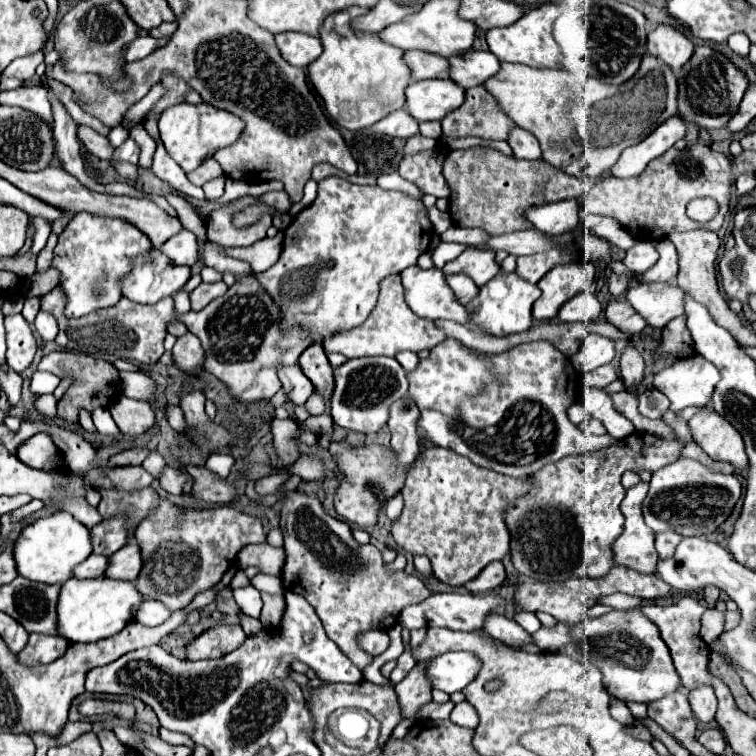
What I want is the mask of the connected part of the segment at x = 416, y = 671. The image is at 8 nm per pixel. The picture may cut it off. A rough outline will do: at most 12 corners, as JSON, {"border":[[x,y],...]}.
{"border":[[428,661],[418,663],[398,685],[402,715],[416,721],[432,701]]}

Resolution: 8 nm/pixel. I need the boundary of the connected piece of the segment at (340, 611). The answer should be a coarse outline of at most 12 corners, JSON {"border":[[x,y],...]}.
{"border":[[288,491],[284,587],[298,577],[326,635],[364,669],[358,633],[428,599],[372,543]]}

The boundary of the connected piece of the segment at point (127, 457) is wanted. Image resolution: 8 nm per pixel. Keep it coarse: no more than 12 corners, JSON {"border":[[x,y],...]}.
{"border":[[147,447],[125,450],[109,459],[110,467],[141,465]]}

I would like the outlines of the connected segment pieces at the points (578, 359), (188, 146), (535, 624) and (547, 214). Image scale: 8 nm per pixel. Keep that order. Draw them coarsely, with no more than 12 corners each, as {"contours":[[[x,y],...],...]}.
{"contours":[[[588,335],[570,361],[581,374],[614,359],[614,341]],[[208,103],[168,107],[160,139],[194,171],[244,123]],[[516,611],[514,619],[524,631],[540,629],[538,617],[530,611]],[[578,199],[536,205],[526,217],[556,237],[580,223]]]}

